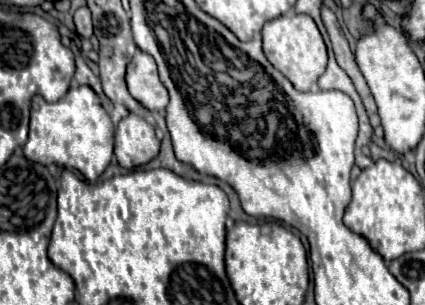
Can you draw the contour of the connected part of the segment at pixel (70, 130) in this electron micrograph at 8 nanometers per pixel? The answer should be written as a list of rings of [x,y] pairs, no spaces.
[[[90,86],[70,88],[58,102],[46,102],[42,96],[32,98],[28,142],[24,156],[38,164],[58,164],[68,170],[78,170],[86,180],[94,182],[112,160],[114,126],[100,104],[100,98]]]

